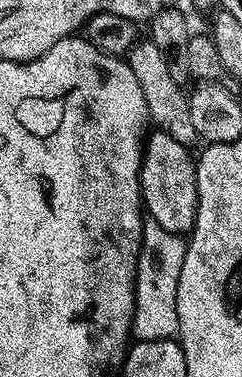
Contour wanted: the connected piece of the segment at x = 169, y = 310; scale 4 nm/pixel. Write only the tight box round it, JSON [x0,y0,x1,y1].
[130,221,186,341]

